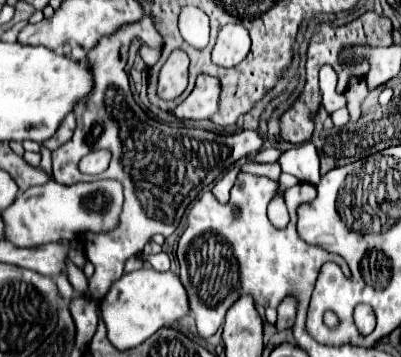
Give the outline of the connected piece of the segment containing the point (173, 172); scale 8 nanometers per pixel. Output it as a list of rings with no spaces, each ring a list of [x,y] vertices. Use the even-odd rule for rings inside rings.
[[[150,16],[142,20],[120,27],[116,33],[102,37],[92,51],[88,51],[86,61],[94,79],[92,93],[86,97],[86,111],[82,115],[82,131],[76,131],[70,141],[60,145],[56,151],[52,151],[52,167],[54,167],[54,179],[62,185],[74,185],[80,181],[96,181],[96,179],[116,179],[124,187],[124,205],[120,213],[120,221],[116,229],[110,229],[110,233],[82,233],[80,243],[84,247],[84,255],[94,265],[94,275],[88,279],[88,291],[94,301],[100,301],[104,293],[108,293],[110,285],[118,281],[124,273],[126,259],[142,253],[144,245],[150,241],[154,233],[160,233],[164,237],[172,235],[178,227],[186,207],[190,201],[212,181],[216,181],[220,175],[224,175],[236,161],[240,161],[246,155],[258,153],[262,147],[262,135],[258,131],[240,131],[236,135],[216,135],[204,129],[188,129],[188,127],[170,127],[166,123],[150,119],[136,103],[130,91],[130,83],[126,77],[126,59],[128,59],[128,45],[130,39],[137,38],[142,44],[153,48],[162,48],[163,39],[154,26]],[[96,149],[108,149],[112,153],[110,165],[102,175],[88,177],[78,171],[78,161]]]

